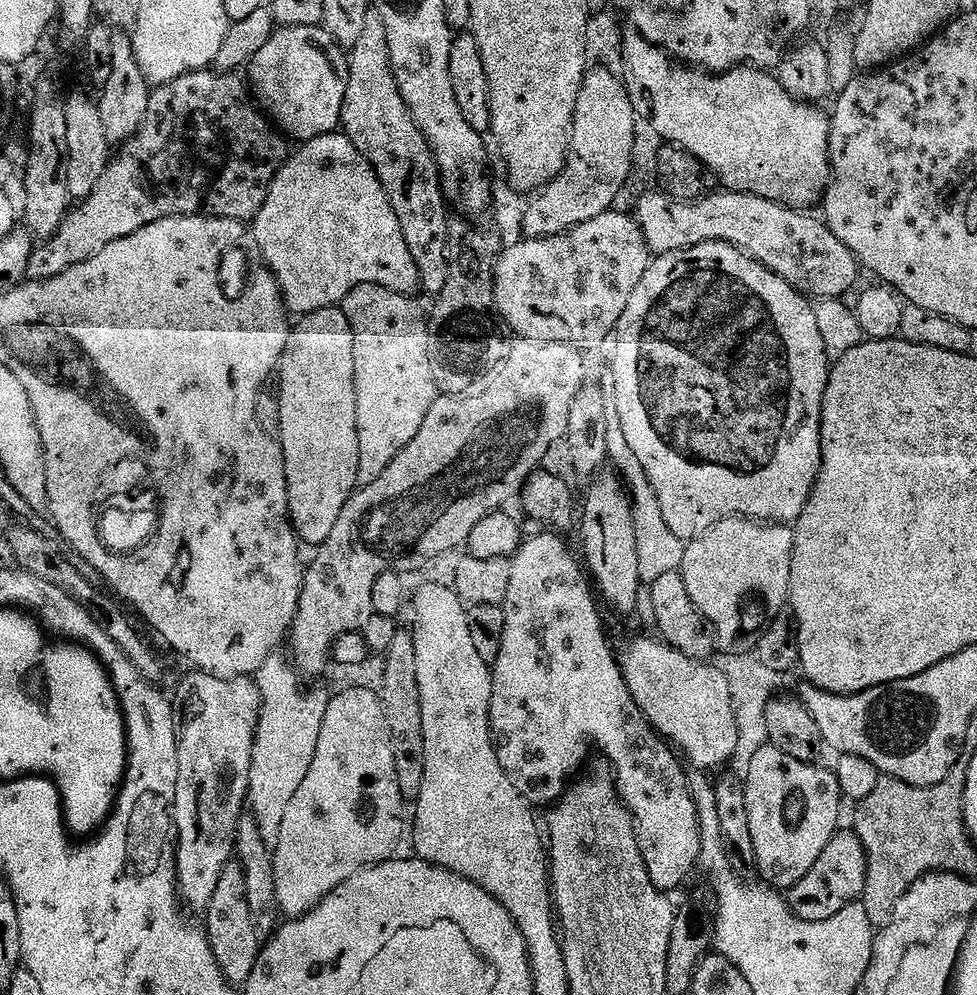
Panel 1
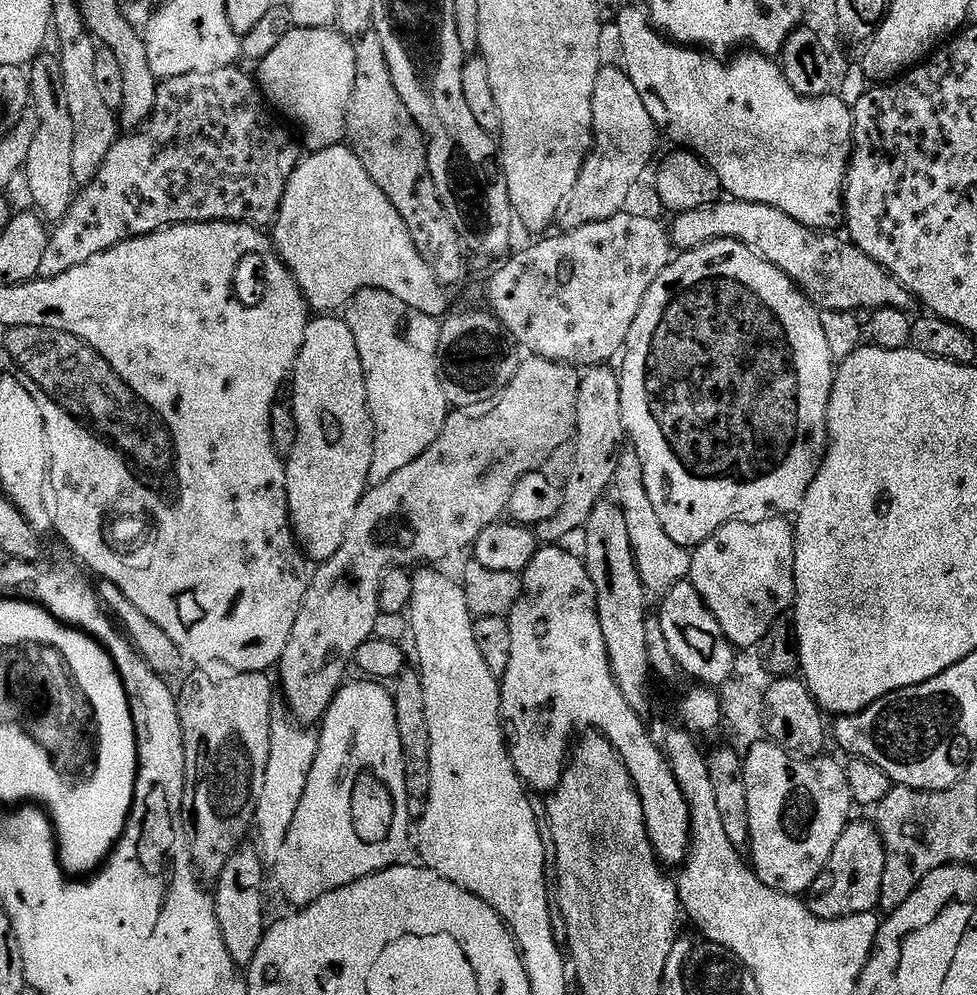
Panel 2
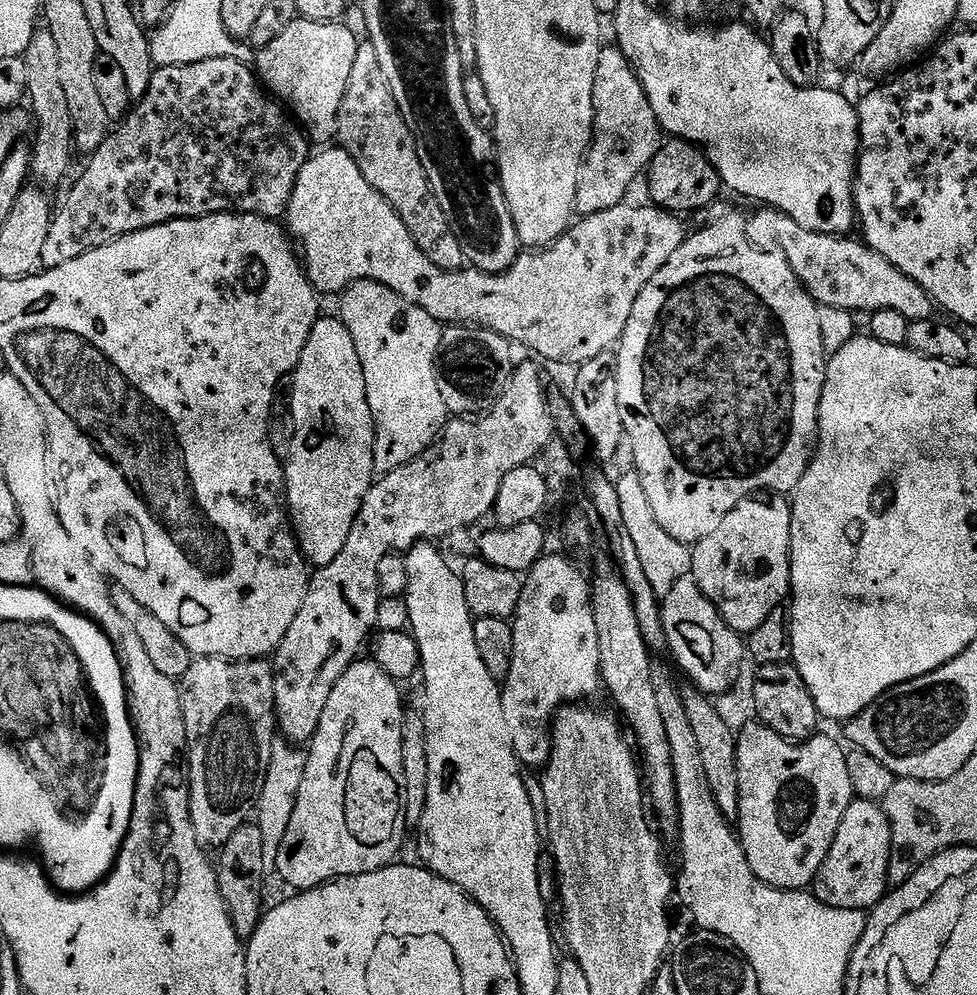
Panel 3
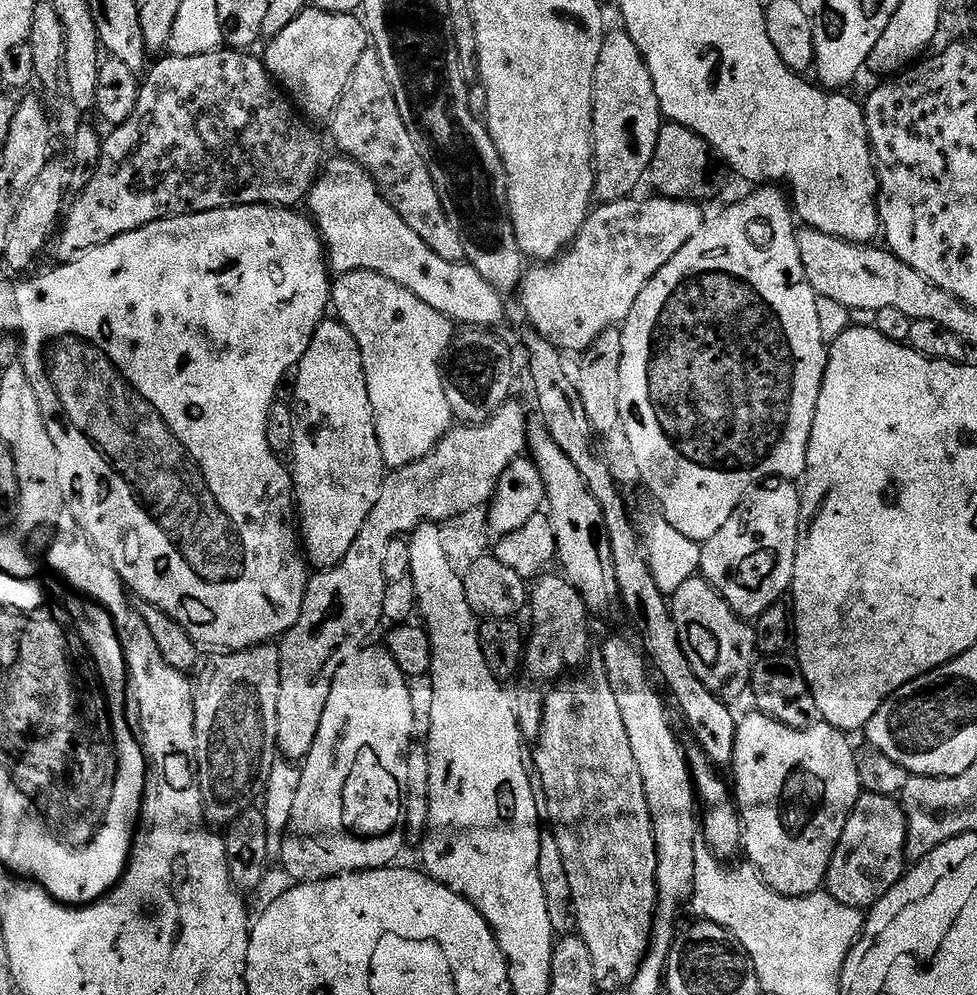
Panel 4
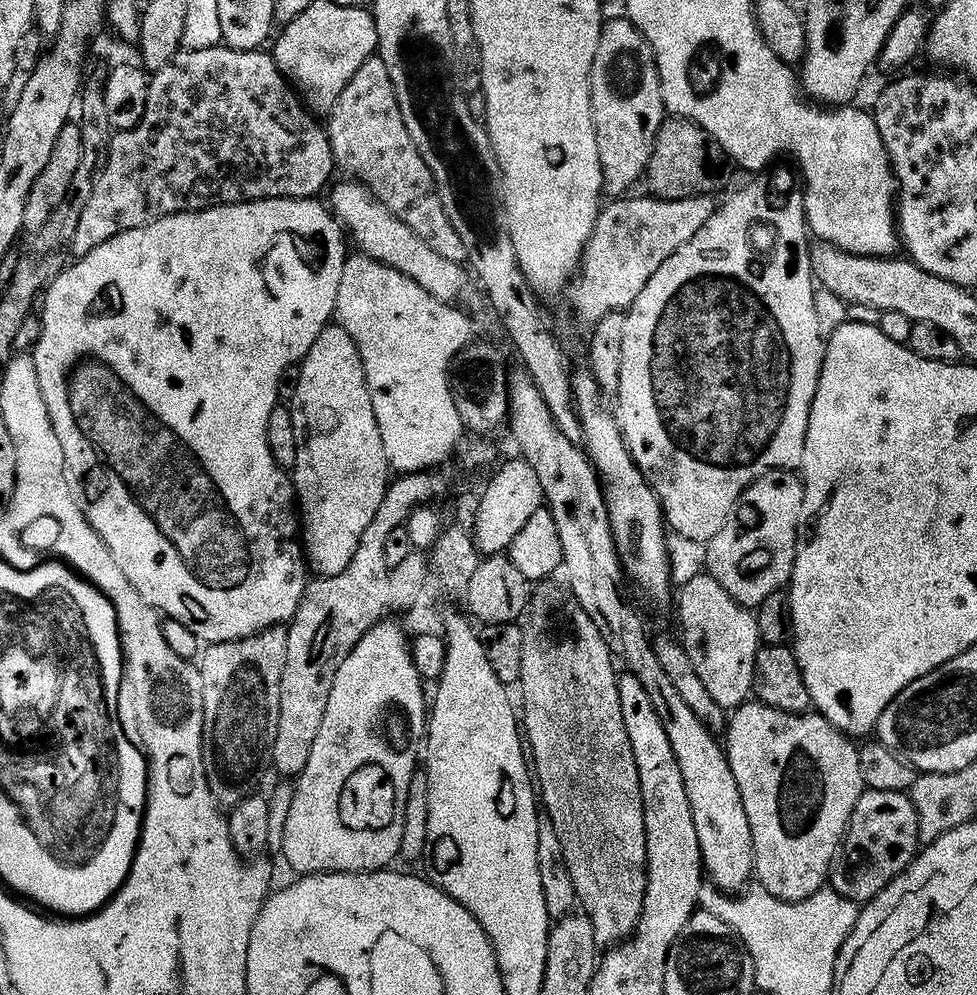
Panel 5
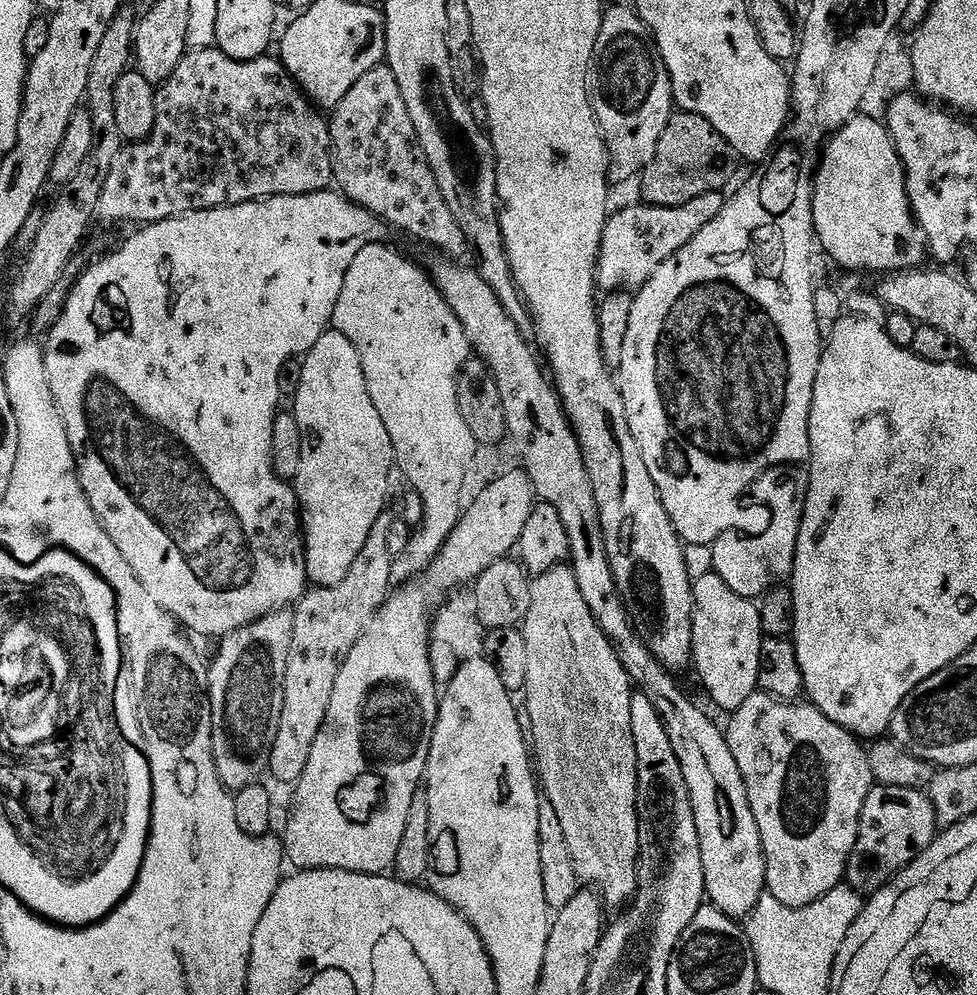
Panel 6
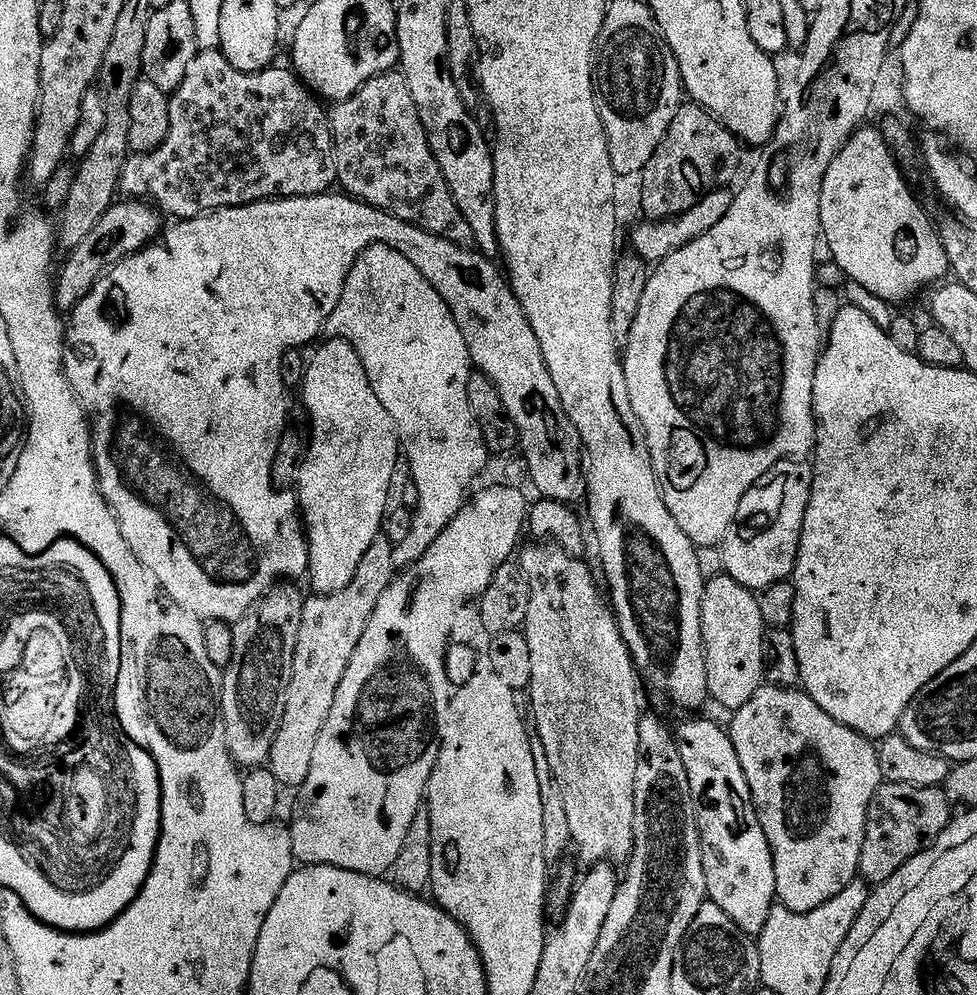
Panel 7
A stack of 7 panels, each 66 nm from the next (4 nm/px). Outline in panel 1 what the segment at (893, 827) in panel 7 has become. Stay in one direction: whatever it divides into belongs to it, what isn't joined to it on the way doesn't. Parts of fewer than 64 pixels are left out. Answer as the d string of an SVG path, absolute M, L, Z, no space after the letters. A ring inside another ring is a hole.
M837 831L831 842L822 850L818 862L800 882L787 889L786 899L793 914L806 922L822 922L834 918L838 910L857 903L864 895L868 856L855 831Z

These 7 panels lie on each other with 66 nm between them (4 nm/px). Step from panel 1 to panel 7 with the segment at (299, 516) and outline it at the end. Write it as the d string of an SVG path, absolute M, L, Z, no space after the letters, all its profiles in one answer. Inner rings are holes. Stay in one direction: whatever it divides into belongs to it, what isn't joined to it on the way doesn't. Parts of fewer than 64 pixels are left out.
M325 339L325 344L308 360L302 393L308 420L312 423L312 437L307 437L304 461L298 483L298 503L308 538L308 570L306 580L312 583L311 591L317 596L346 590L358 574L358 562L362 562L370 542L381 535L384 518L390 511L388 495L393 495L396 463L401 463L402 449L396 427L386 414L386 406L378 402L374 386L362 366L362 358L345 340Z

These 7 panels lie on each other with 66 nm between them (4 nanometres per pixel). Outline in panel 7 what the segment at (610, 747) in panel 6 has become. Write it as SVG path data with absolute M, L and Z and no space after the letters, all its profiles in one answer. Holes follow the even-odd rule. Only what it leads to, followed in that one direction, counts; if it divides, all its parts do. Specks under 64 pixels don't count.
M532 542L532 545L528 549L526 548L519 553L521 556L518 556L518 563L528 575L528 585L532 591L526 622L522 629L526 642L530 646L530 663L534 665L530 669L530 686L527 689L532 696L530 716L536 721L537 737L542 740L542 744L546 748L546 757L550 770L553 771L554 781L562 790L562 806L566 806L574 852L576 850L577 854L585 860L585 865L588 866L600 866L605 862L612 862L608 860L624 862L632 855L634 846L634 774L638 774L638 722L642 715L642 709L640 709L642 680L637 673L636 663L632 661L632 656L628 653L628 647L620 633L620 626L616 622L613 609L605 597L604 600L600 597L600 588L596 585L591 570L584 565L585 561L576 559L553 542Z

